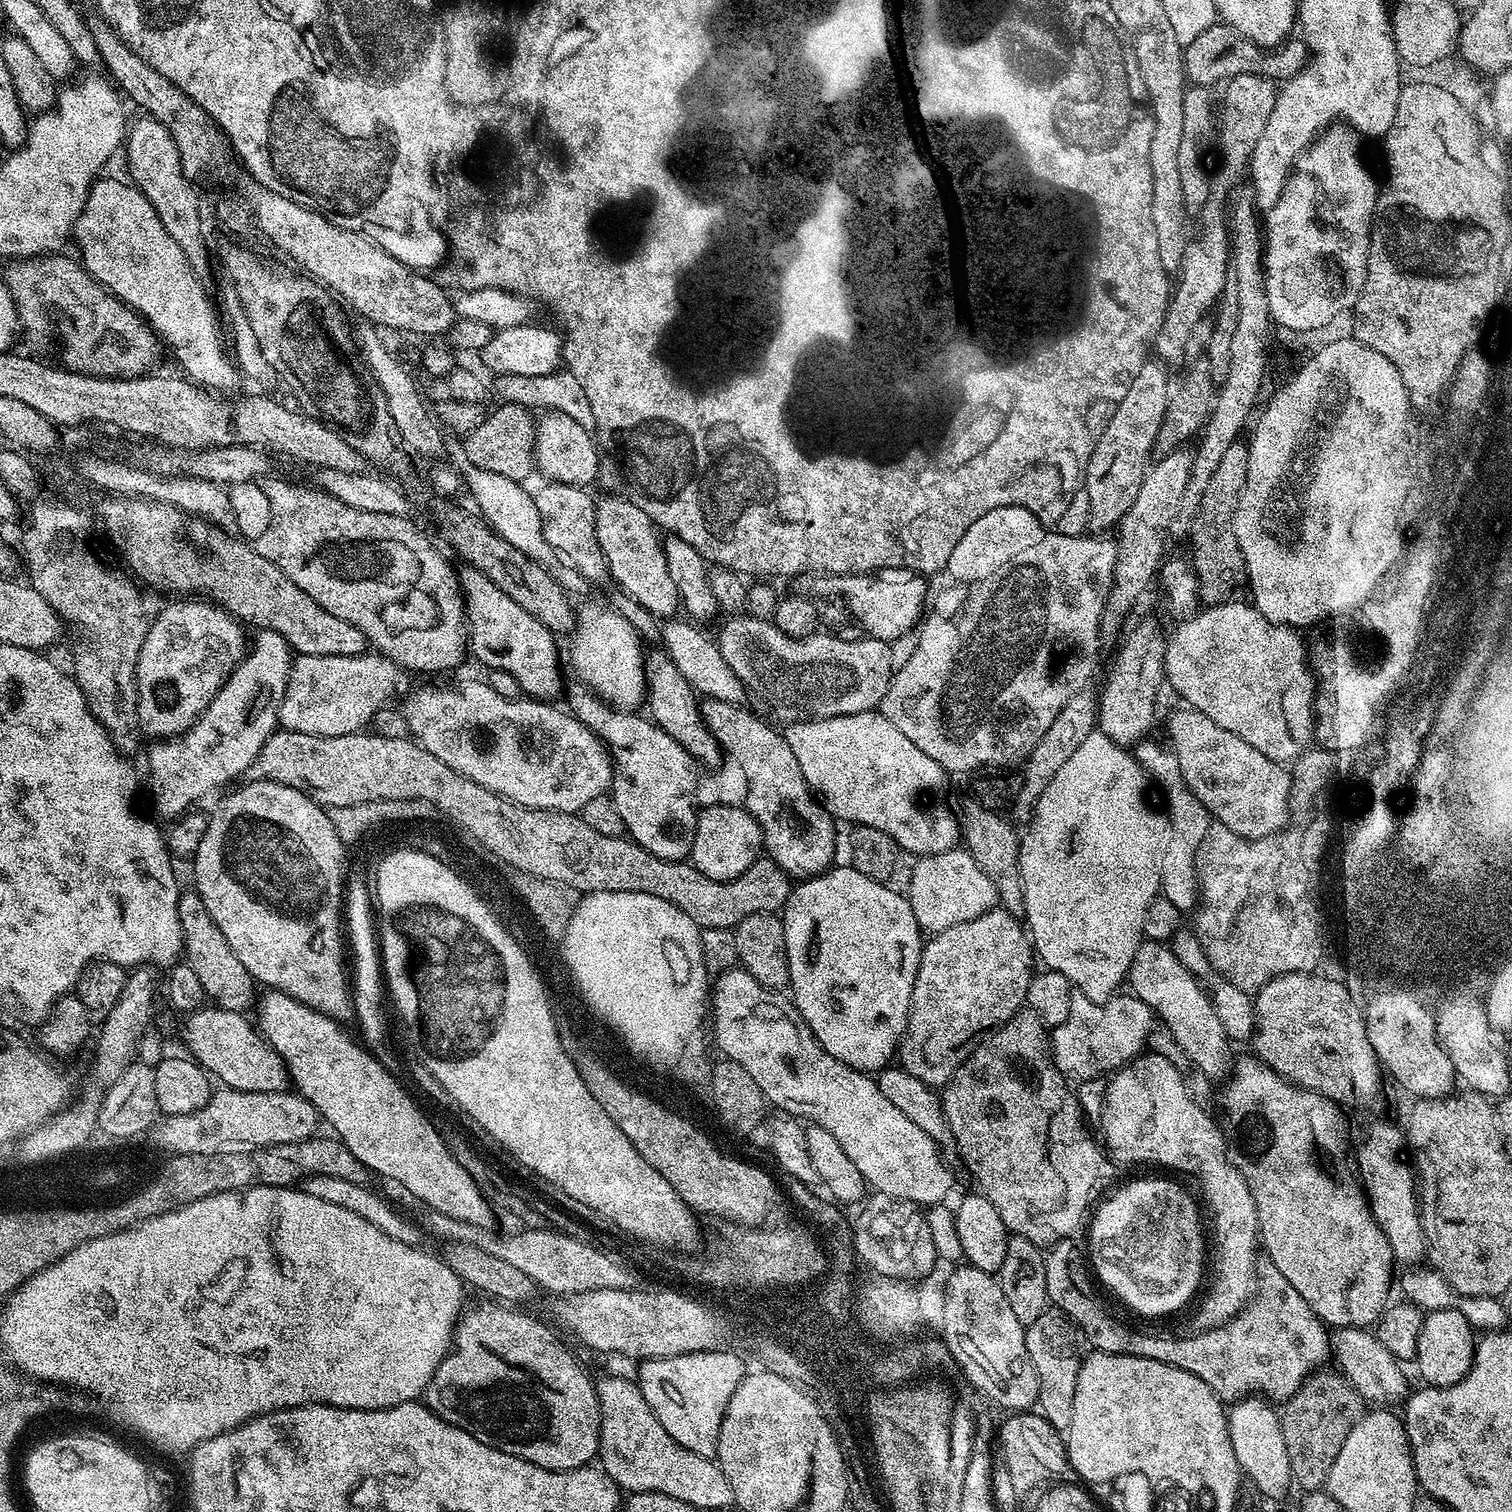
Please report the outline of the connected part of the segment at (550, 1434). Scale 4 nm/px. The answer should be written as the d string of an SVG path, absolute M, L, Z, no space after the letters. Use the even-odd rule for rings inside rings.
M484 1302L488 1304L476 1304L465 1307L460 1313L459 1320L456 1321L456 1330L452 1337L451 1351L448 1356L434 1370L434 1378L430 1378L428 1388L425 1390L422 1400L432 1412L436 1412L448 1424L458 1426L466 1430L478 1442L486 1446L494 1446L494 1450L502 1450L514 1458L522 1458L539 1468L554 1470L555 1472L565 1472L575 1468L587 1468L597 1459L600 1451L600 1407L596 1398L596 1390L593 1377L588 1377L580 1369L578 1361L572 1357L572 1352L543 1324L540 1320L535 1320L532 1316L527 1316L524 1310L517 1310L512 1306L505 1306L500 1302Z

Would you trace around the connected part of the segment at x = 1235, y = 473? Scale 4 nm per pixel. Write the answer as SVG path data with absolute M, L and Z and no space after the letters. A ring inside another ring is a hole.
M1237 442L1226 450L1222 462L1206 482L1206 494L1202 494L1202 506L1192 523L1192 556L1190 563L1196 572L1196 581L1200 584L1200 599L1205 605L1227 604L1233 599L1239 584L1245 583L1248 571L1238 546L1234 530L1234 514L1240 501L1242 490L1246 486L1246 470L1250 466L1248 445Z

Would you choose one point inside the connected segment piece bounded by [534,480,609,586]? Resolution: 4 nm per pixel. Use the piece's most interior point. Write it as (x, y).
(567, 514)

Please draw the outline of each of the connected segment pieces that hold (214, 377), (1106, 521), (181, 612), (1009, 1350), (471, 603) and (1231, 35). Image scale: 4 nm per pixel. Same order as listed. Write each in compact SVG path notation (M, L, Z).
M105 178L97 179L95 183L93 183L90 194L86 198L86 206L80 212L80 217L78 218L78 222L74 229L74 244L76 240L77 246L80 247L80 253L78 253L80 263L84 265L87 272L90 273L103 288L107 288L112 295L117 296L117 298L119 298L119 300L121 300L128 308L132 308L146 321L147 324L150 325L150 327L152 327L153 332L155 332L157 337L162 341L165 349L172 348L172 356L176 359L177 366L181 368L179 371L183 373L187 379L191 380L194 384L199 384L201 388L213 394L235 393L232 391L239 386L240 380L242 381L242 376L234 363L233 357L229 355L229 353L228 356L224 353L224 346L226 350L226 340L224 344L223 338L220 337L220 328L222 332L222 324L218 319L217 309L214 307L214 304L214 309L212 309L212 304L208 301L207 294L204 293L205 285L195 276L194 270L191 269L190 264L187 262L186 255L183 254L181 246L178 246L178 243L174 242L173 238L171 238L166 227L159 220L159 216L155 212L154 206L152 206L151 202L144 197L143 193L139 191L135 184L129 182L127 179L124 179L125 181L104 179Z
M1145 362L1142 370L1138 370L1138 378L1134 378L1130 390L1126 390L1126 398L1118 402L1118 410L1109 415L1106 430L1102 430L1102 438L1098 438L1094 454L1090 454L1082 491L1090 494L1090 524L1093 529L1115 529L1119 525L1130 506L1134 506L1134 498L1138 498L1138 490L1142 487L1142 478L1148 473L1153 459L1152 447L1157 447L1160 438L1170 387L1169 369L1163 363L1152 363Z
M200 598L173 600L176 601L166 605L149 623L148 633L136 662L136 709L140 731L145 737L150 736L149 738L169 738L185 733L203 714L246 653L245 629L225 608Z
M971 1266L956 1268L948 1276L948 1285L944 1288L944 1333L942 1339L952 1355L953 1361L965 1372L967 1383L989 1396L996 1404L1007 1410L1028 1410L1036 1404L1038 1398L1038 1374L1034 1374L1034 1362L1026 1350L1024 1337L1025 1324L1018 1322L1006 1294L1002 1294L999 1279L993 1273L983 1272Z
M470 566L461 567L458 572L458 587L460 595L464 597L464 619L468 621L468 638L470 641L470 652L474 657L477 656L482 663L488 668L497 668L500 672L505 672L512 679L511 683L519 688L525 697L535 698L545 702L555 701L556 695L561 695L562 684L560 688L560 656L556 653L557 637L546 626L542 626L542 622L538 622L538 618L534 618L534 614L526 614L526 610L522 610L522 606L518 606L518 602L514 602L514 598L509 598L507 594L502 594L502 590L498 590L498 586L494 586L494 582L490 582L490 578L486 578L486 574L482 574L482 570L474 570Z
M1217 22L1198 35L1194 42L1182 48L1184 54L1184 79L1192 86L1213 86L1233 80L1238 74L1267 76L1273 82L1283 82L1296 76L1310 59L1308 45L1300 38L1289 38L1275 48L1263 48L1247 40L1229 24Z

